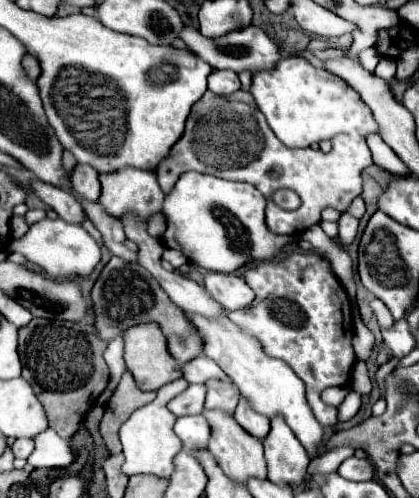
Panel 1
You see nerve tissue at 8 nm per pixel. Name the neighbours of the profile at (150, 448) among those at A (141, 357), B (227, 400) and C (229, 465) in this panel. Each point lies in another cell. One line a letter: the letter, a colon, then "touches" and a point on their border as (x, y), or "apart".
A: touches (168, 383)
B: apart
C: apart

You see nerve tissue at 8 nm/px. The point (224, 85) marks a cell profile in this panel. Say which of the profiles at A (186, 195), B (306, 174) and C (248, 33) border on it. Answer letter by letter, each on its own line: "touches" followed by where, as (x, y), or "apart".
A: apart
B: touches (216, 93)
C: touches (225, 68)

